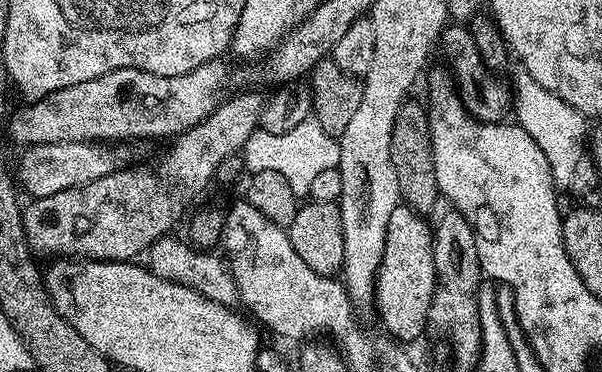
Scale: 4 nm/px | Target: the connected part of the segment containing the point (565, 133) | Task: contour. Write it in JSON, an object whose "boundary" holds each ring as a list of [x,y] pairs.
{"boundary":[[[519,67],[516,70],[515,81],[513,80],[514,120],[529,135],[529,139],[533,139],[537,147],[541,147],[545,159],[549,161],[549,171],[556,186],[566,187],[577,163],[585,156],[585,118],[582,113],[569,107],[569,103],[553,95],[553,91],[545,91],[545,87],[532,79],[526,69]]]}

